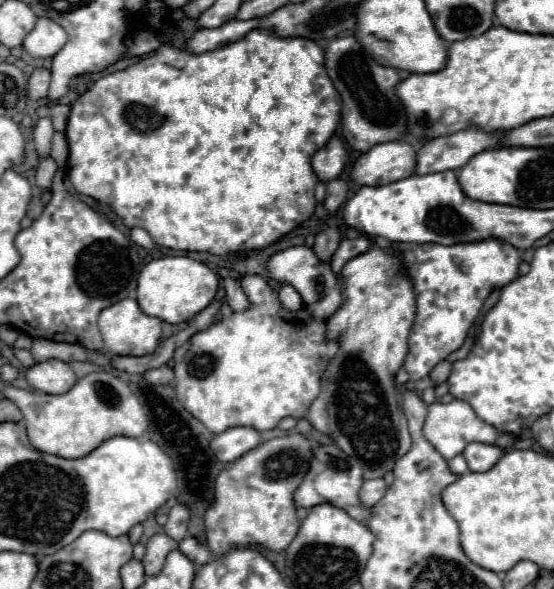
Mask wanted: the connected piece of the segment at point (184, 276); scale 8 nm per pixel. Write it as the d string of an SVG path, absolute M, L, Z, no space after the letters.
M185 255L161 257L149 261L137 279L137 303L143 313L159 317L167 323L183 323L193 319L203 311L215 297L219 287L219 277L201 261L195 261Z

